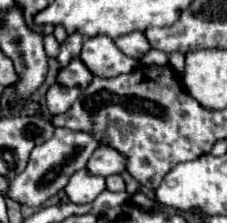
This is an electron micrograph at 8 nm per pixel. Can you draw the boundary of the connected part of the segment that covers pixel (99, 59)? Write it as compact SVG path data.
M89 37L83 43L81 61L97 77L115 77L139 67L139 61L127 57L117 49L111 37Z

